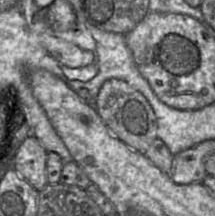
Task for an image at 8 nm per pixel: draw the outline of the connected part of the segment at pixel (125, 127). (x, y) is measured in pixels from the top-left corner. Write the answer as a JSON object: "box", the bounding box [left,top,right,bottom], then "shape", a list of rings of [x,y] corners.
{"box":[95,78,158,154],"shape":[[[116,78],[106,80],[96,97],[95,108],[114,135],[142,154],[158,138],[157,119],[151,105],[142,93],[123,80]]]}

